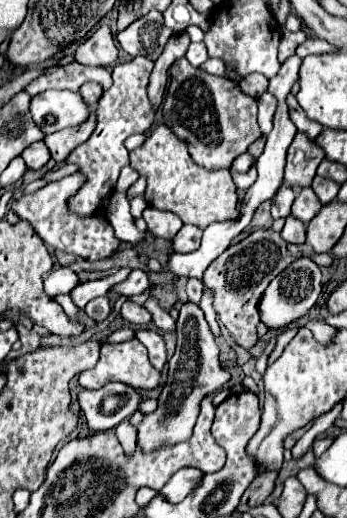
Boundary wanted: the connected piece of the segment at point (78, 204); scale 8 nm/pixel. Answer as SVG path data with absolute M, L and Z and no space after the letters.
M136 57L126 63L118 63L112 69L112 87L102 93L98 107L96 107L96 129L90 135L86 143L82 143L78 149L70 153L70 157L64 163L76 163L80 165L80 171L86 175L84 187L70 199L70 209L74 213L92 215L100 211L100 201L114 191L116 179L120 175L120 169L128 165L128 149L124 147L124 139L134 133L146 133L150 125L154 123L156 109L152 107L146 87L152 73L154 63L146 57Z

